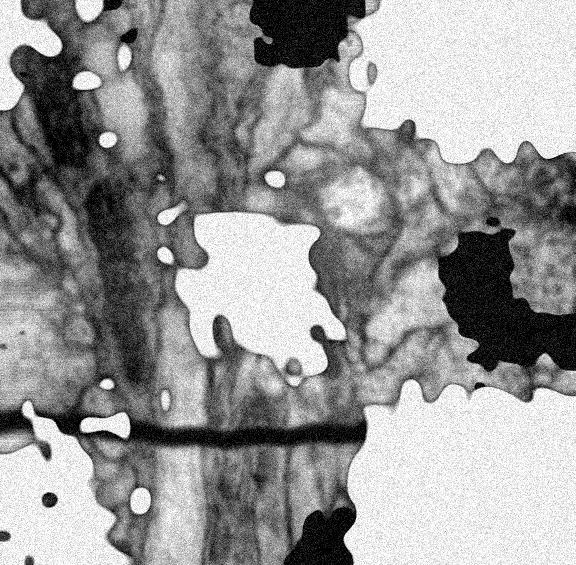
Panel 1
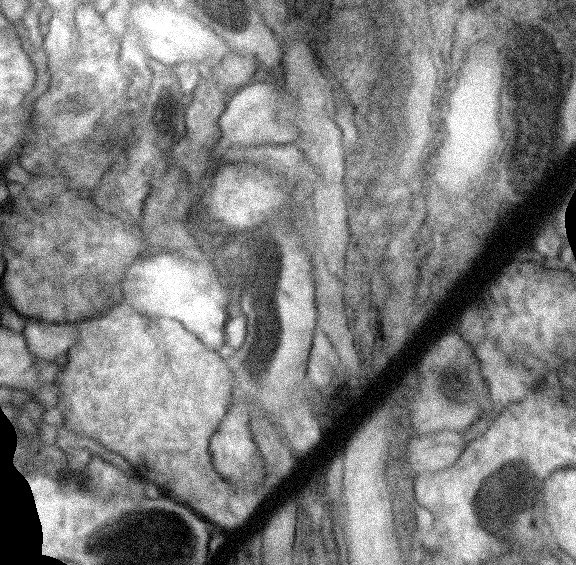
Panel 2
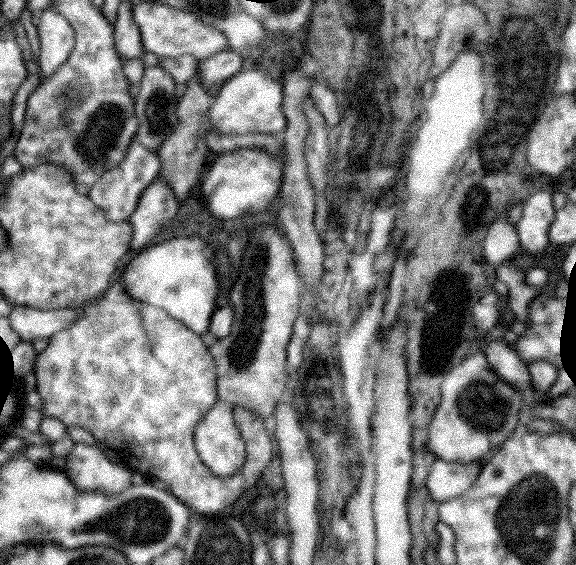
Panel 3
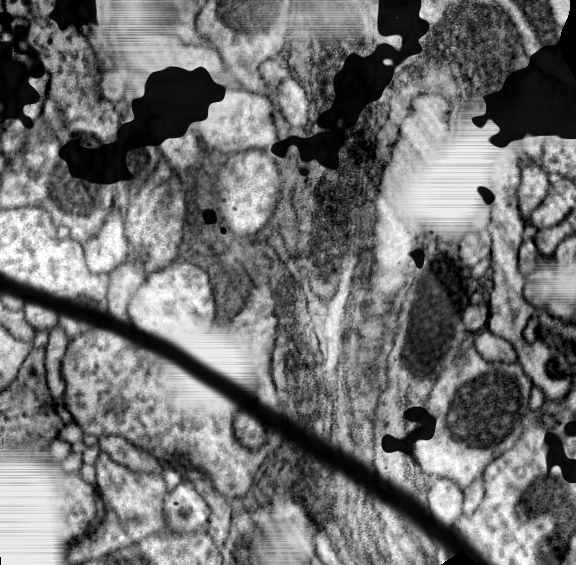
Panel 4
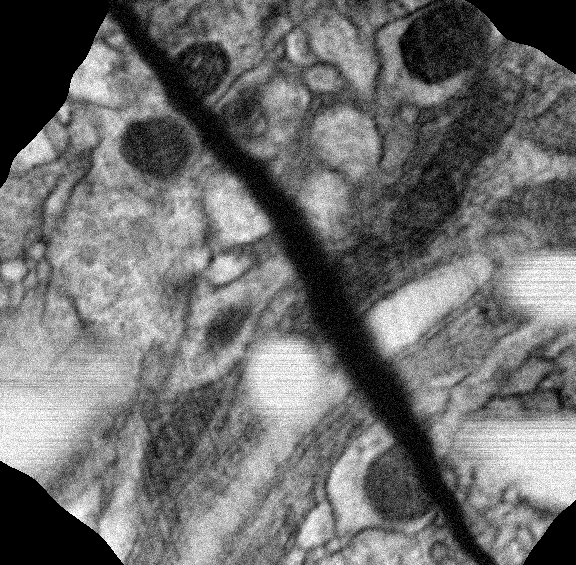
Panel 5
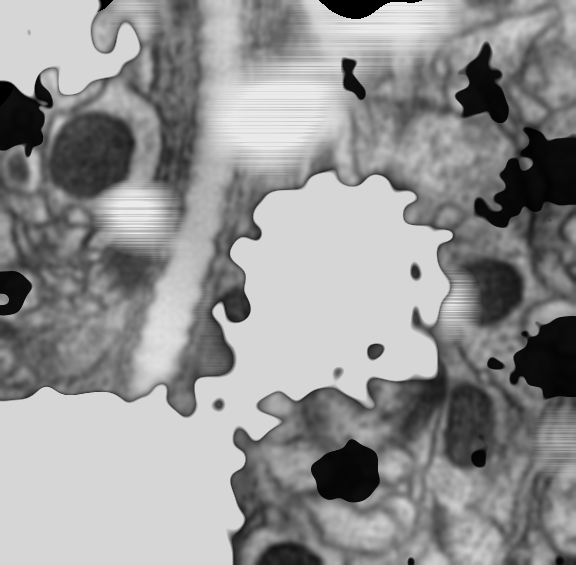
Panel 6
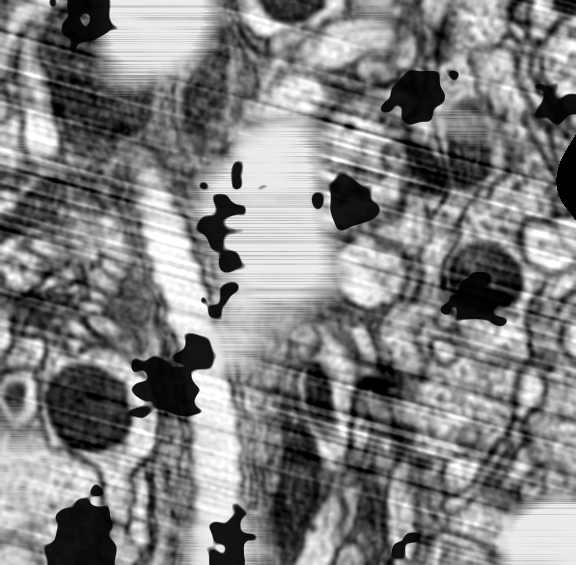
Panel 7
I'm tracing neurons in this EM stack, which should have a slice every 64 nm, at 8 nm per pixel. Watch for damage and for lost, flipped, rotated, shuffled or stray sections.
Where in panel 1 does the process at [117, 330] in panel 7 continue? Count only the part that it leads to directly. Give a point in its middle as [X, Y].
[79, 331]

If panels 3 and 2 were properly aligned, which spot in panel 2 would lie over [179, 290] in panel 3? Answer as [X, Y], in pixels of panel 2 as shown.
[191, 300]

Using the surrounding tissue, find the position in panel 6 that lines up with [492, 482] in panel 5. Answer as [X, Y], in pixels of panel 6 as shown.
[0, 249]

